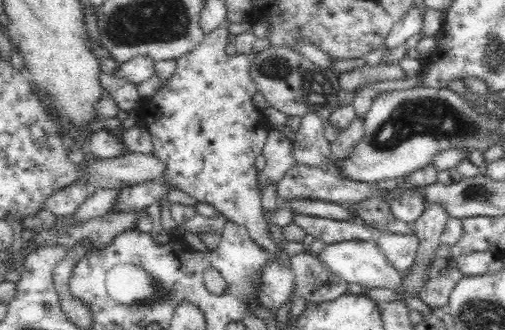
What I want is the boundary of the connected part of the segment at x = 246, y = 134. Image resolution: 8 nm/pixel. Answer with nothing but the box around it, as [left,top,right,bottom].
[139,26,278,261]

